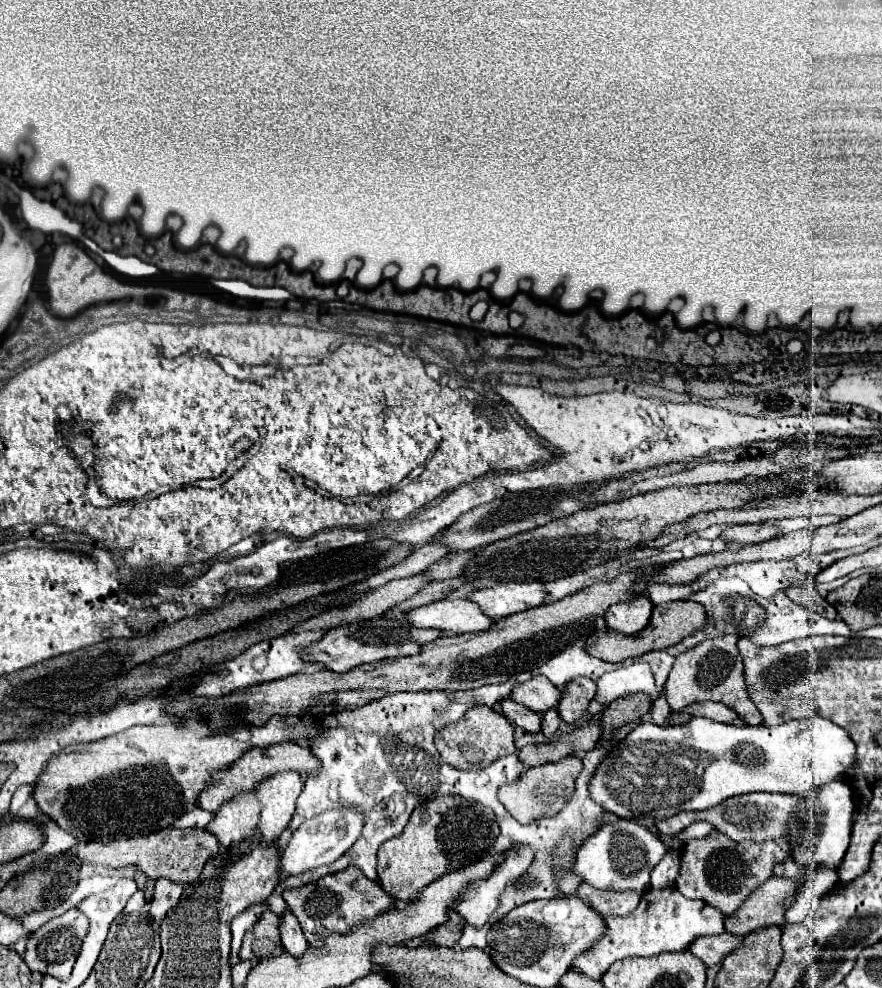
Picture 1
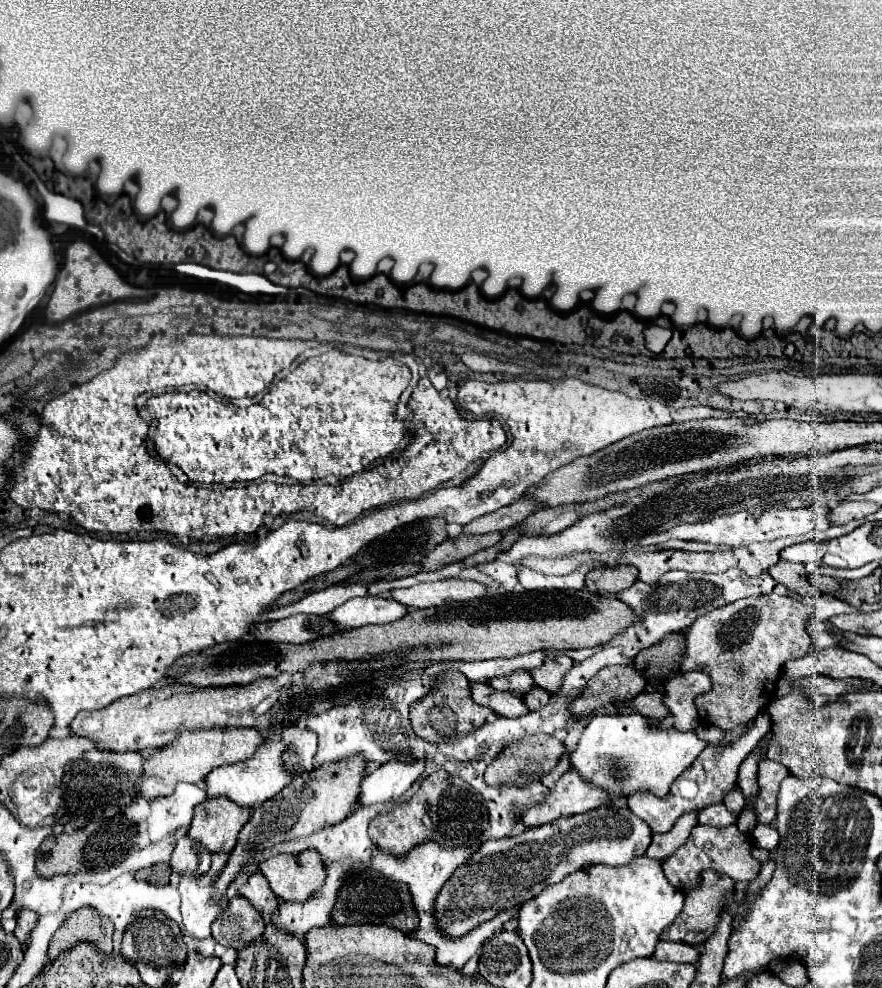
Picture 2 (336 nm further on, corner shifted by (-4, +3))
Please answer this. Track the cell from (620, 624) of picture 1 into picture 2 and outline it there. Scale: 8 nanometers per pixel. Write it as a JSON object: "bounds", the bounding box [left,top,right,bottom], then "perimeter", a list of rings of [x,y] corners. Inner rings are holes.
{"bounds":[586,566,638,594],"perimeter":[[[632,566],[596,568],[586,576],[586,588],[592,594],[618,594],[630,588],[638,580],[638,572]]]}

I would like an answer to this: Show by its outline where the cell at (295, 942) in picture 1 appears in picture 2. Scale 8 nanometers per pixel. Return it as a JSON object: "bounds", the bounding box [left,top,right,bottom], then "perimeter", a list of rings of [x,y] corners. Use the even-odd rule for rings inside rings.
{"bounds":[240,872,278,914],"perimeter":[[[256,872],[242,888],[240,894],[250,900],[250,904],[260,912],[260,914],[276,914],[278,912],[278,896],[268,888],[268,880],[260,872]]]}

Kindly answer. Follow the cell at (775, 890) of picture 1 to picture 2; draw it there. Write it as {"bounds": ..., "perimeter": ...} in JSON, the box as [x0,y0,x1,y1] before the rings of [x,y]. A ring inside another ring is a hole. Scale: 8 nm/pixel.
{"bounds":[662,870,736,946],"perimeter":[[[706,870],[702,874],[702,884],[686,894],[686,904],[680,912],[680,916],[676,916],[676,920],[662,932],[662,940],[674,940],[674,942],[686,942],[692,946],[704,944],[708,940],[708,936],[712,936],[714,926],[720,922],[720,914],[722,914],[722,902],[724,896],[736,890],[736,882],[728,876],[720,876],[714,870]]]}

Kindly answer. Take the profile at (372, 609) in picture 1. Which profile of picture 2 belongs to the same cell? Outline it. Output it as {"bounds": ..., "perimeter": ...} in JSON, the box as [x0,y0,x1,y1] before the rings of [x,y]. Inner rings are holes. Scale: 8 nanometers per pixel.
{"bounds":[420,532,502,572],"perimeter":[[[492,532],[492,534],[482,534],[482,536],[458,536],[442,542],[436,546],[420,564],[422,572],[434,572],[442,566],[462,562],[468,556],[476,554],[478,550],[484,550],[492,544],[496,544],[502,538],[502,532]]]}

